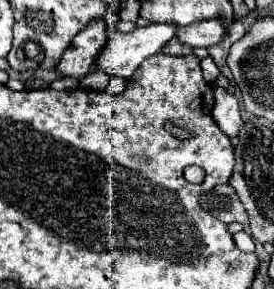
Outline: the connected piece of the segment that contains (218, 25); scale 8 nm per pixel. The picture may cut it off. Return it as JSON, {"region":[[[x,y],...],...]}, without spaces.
{"region":[[[220,17],[208,19],[208,21],[198,21],[186,27],[178,29],[178,39],[190,47],[212,47],[220,43],[228,33],[228,27],[222,23]]]}

